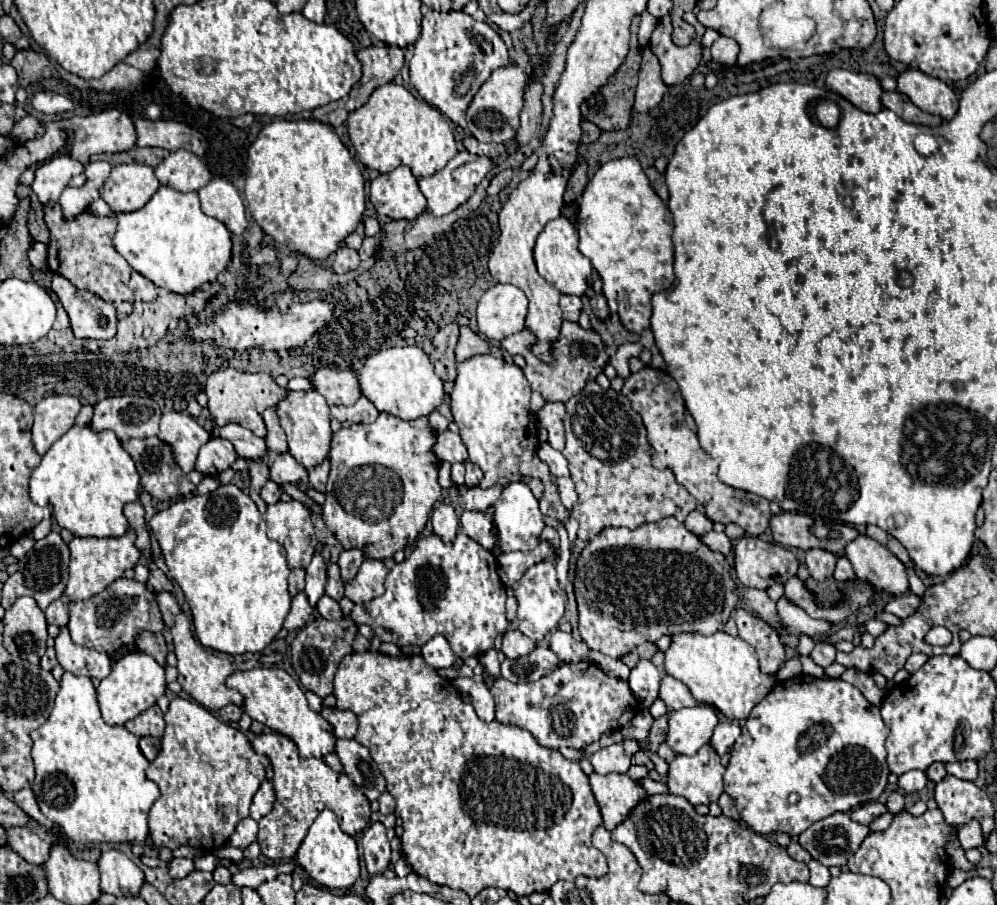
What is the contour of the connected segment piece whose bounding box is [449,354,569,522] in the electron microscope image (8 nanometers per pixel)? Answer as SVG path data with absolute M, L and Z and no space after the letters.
M491 354L471 356L469 360L459 362L455 386L449 396L453 420L459 426L459 434L469 450L469 460L481 466L485 474L479 486L481 488L491 488L493 484L507 486L509 482L521 480L523 476L539 478L545 484L545 494L539 502L541 512L561 522L567 522L569 510L559 500L549 468L535 456L539 424L535 414L531 414L529 410L531 384L525 378L523 370Z

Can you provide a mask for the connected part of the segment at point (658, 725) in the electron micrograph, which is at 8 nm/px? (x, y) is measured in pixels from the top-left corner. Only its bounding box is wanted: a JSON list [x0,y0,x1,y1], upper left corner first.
[649,714,669,752]

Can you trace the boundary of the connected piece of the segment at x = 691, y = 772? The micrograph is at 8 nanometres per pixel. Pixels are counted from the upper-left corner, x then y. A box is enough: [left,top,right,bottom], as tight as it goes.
[667,744,725,806]

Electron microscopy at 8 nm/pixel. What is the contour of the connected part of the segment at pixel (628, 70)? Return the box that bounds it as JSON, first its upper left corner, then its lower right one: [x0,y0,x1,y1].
[581,18,641,130]

